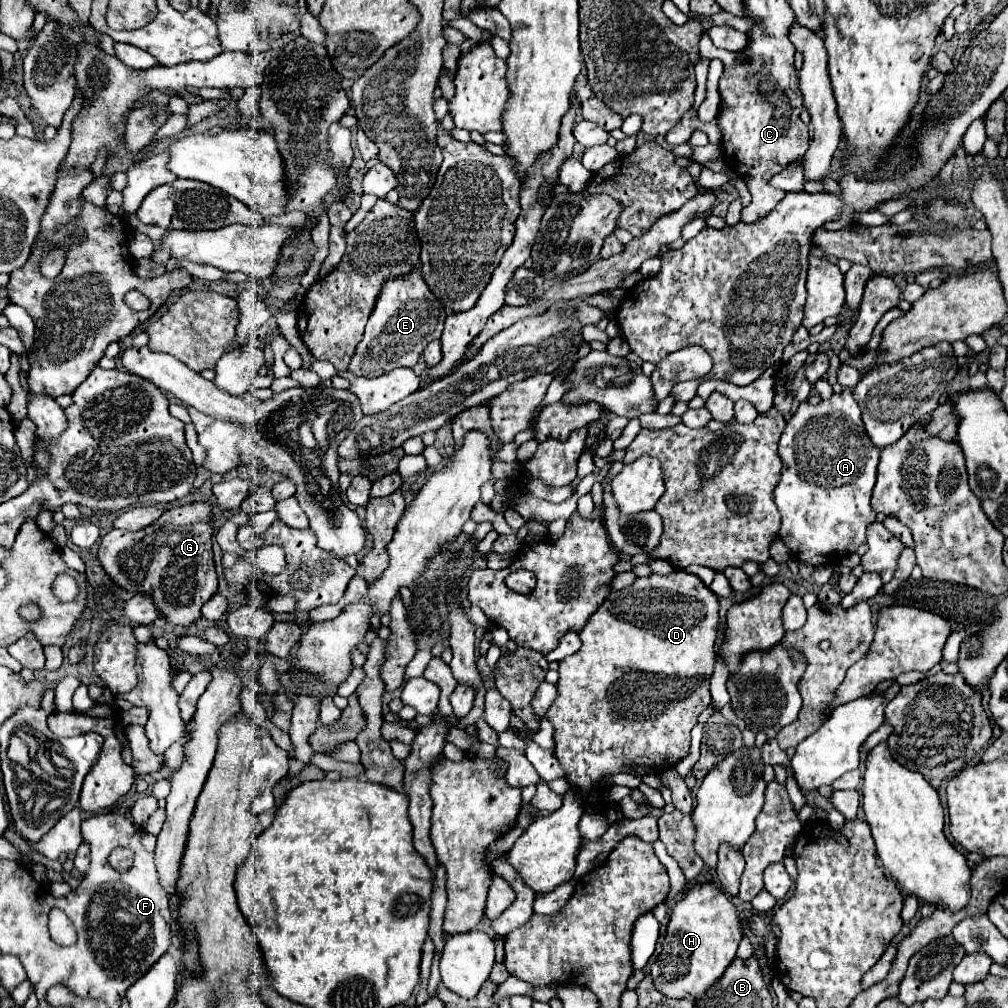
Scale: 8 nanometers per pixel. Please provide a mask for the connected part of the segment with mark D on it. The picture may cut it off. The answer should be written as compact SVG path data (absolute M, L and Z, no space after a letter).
M675 569L669 575L647 575L647 577L637 577L635 583L631 587L625 587L621 591L611 591L611 595L603 601L603 607L599 607L595 611L595 615L591 615L591 619L587 621L587 625L583 627L583 631L579 633L581 637L581 649L569 657L565 657L561 661L561 677L559 677L559 693L557 699L553 701L553 705L547 711L547 719L553 723L555 727L555 757L559 759L559 763L565 769L565 779L569 781L569 785L579 791L579 797L585 801L585 805L593 805L597 807L599 815L605 815L607 809L611 807L611 803L607 801L607 789L609 785L605 783L607 775L615 775L615 773L633 773L633 775L641 775L639 771L643 771L645 775L663 775L667 769L675 767L683 757L689 755L689 743L691 743L691 729L697 723L697 717L707 709L707 705L711 703L711 695L709 695L709 681L713 675L713 667L717 661L717 633L719 633L719 599L717 595L693 573L687 573L683 569Z

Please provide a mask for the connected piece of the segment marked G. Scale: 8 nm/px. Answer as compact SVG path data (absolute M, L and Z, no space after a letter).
M189 503L165 511L153 525L141 531L111 529L99 543L97 557L109 579L129 593L153 595L163 619L175 627L189 627L201 619L201 607L217 593L209 527L211 505Z

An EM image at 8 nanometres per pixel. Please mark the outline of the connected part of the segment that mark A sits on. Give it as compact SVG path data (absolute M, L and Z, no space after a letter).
M843 389L843 393L833 395L831 399L821 401L817 405L811 405L807 401L801 403L781 435L779 455L783 459L783 471L781 481L775 489L775 505L781 513L781 541L803 563L815 567L831 565L831 561L839 563L865 541L865 529L869 523L875 521L873 507L869 509L869 503L861 499L871 499L873 475L879 463L879 449L865 433L861 409L853 399L851 389Z

